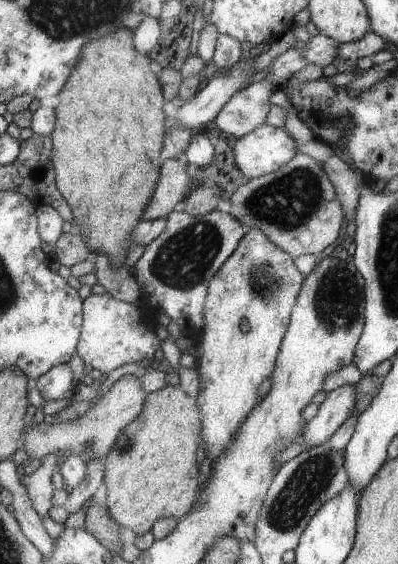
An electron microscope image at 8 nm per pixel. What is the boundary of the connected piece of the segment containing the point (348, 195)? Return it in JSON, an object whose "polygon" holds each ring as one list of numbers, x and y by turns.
{"polygon":[[336,154,328,156,320,164,333,183,348,223,355,217,355,208,359,199,359,179,367,179,363,174,351,169]]}

